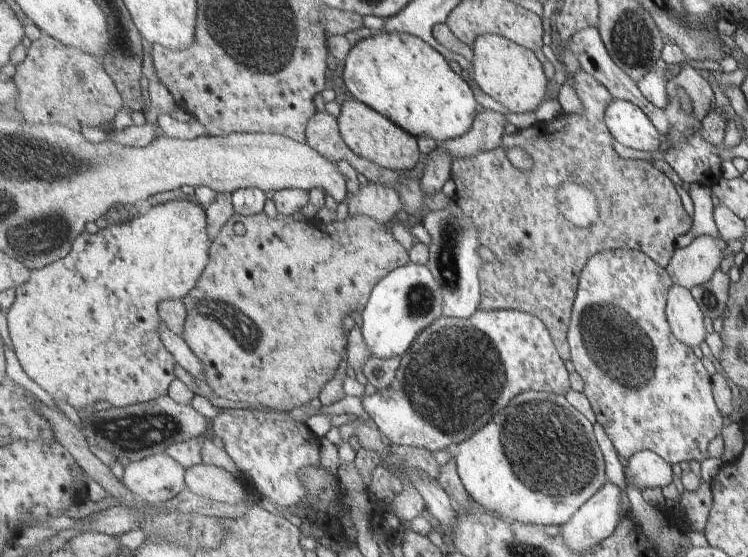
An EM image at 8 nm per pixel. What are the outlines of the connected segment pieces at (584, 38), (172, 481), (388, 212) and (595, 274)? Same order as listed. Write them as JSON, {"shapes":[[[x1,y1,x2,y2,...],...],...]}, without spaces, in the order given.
{"shapes":[[[598,27,583,29,575,33,572,40,568,42,568,50,577,57,583,69,597,77,598,81,609,89,615,99,625,99,640,106,650,116,659,132,666,138,666,134,671,132,671,121,665,111,655,106,654,102,648,101,647,97,641,92,638,82,613,60,605,46,601,33,598,31]],[[163,451,132,461,125,469,122,482,143,501,159,505,188,489,186,470,178,460]],[[372,178,368,186,361,187,347,202,349,216,368,216,386,225,397,221,395,214,400,210,405,210,409,214,401,196,394,188,388,184,377,184]],[[615,249,602,252,591,257,591,260,585,265,580,276,580,285,578,288,579,296,575,301,575,312,572,314,572,323,568,332,568,343,572,350,572,364,576,372,581,376,585,384,585,394,589,397,592,407,596,412,595,420,603,426,606,434,612,440,617,453,625,459,631,458,639,451,650,450,662,456,671,464,679,464,686,460,697,460,701,462,709,458,709,444,713,438,722,434,723,413,719,410,719,405,715,400,712,387,712,375,701,362,701,358,695,356,693,348,682,343,674,334,666,313,670,290,673,288,673,280,664,266,655,262,648,254,640,250]]]}

